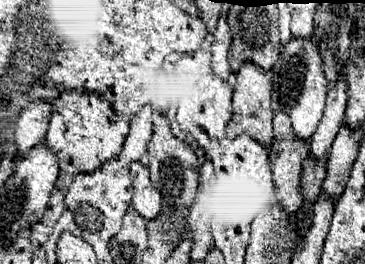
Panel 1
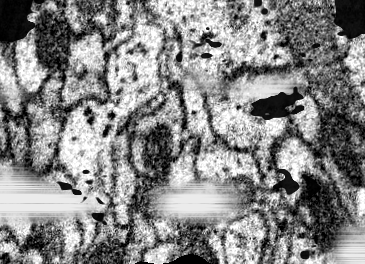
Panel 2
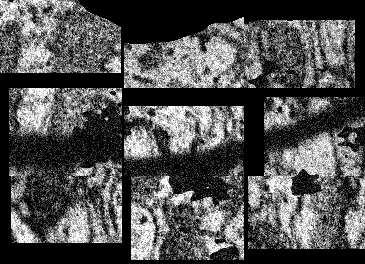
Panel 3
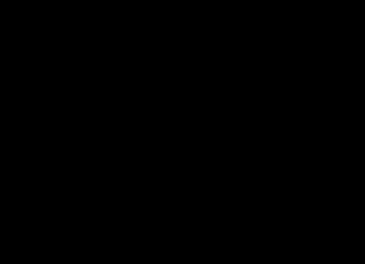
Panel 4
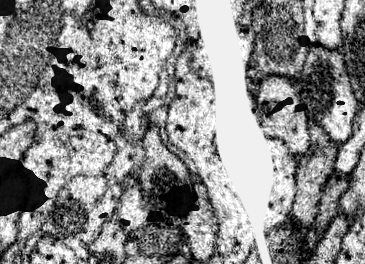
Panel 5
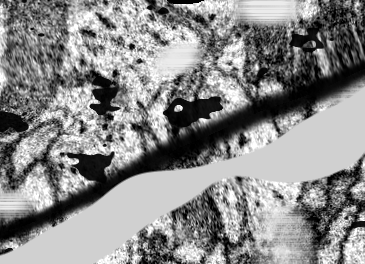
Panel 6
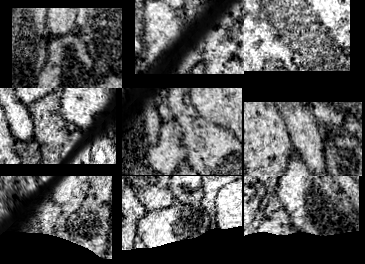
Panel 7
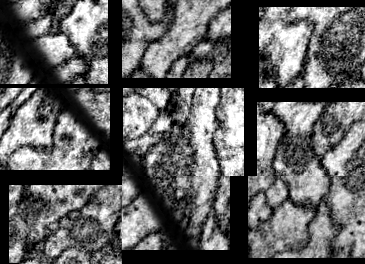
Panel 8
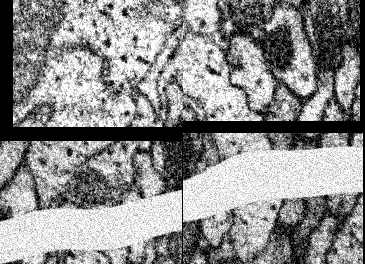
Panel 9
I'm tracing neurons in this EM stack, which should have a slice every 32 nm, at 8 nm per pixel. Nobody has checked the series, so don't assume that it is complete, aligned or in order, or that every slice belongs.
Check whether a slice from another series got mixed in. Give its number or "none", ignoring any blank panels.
8

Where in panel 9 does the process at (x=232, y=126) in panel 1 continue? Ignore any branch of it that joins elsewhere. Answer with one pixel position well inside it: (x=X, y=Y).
(x=246, y=57)

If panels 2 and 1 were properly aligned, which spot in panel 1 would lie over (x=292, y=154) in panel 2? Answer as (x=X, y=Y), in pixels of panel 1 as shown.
(x=37, y=173)

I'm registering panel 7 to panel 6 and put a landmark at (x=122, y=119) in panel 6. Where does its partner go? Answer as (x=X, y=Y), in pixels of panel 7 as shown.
(x=223, y=58)

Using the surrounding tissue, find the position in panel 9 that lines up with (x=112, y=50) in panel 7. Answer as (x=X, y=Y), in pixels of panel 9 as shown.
(x=247, y=11)

